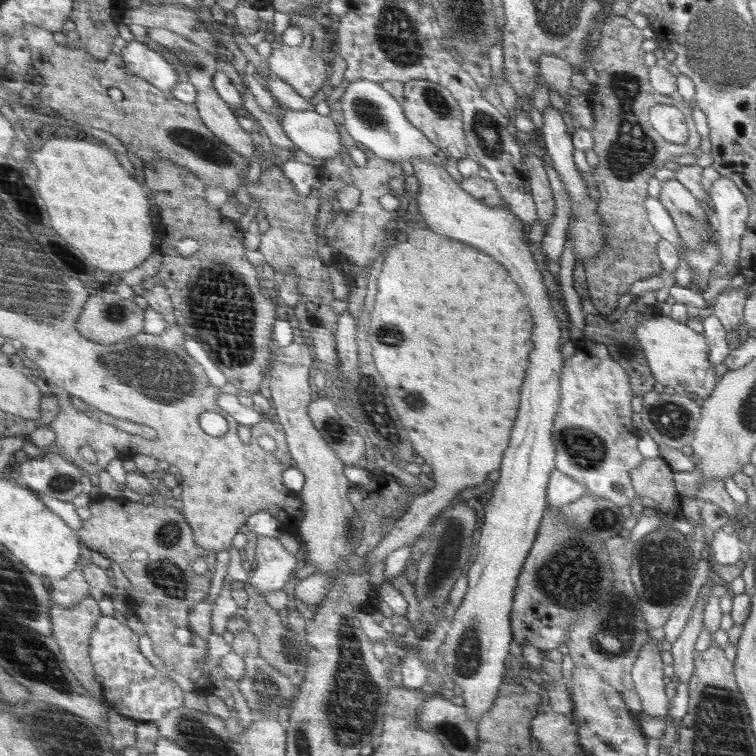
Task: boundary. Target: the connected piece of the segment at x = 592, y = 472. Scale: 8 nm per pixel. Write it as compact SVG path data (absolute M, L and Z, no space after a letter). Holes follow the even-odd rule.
M579 340L576 341L575 354L564 362L560 387L561 408L553 428L554 443L557 446L556 469L581 482L590 496L610 499L620 507L638 502L632 483L632 471L645 462L646 458L638 452L640 433L639 429L634 428L634 390L626 370L609 355L602 343L586 345L584 340ZM614 484L624 486L624 491L614 491Z

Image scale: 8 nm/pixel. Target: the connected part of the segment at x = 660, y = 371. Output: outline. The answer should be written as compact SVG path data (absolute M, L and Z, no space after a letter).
M658 314L643 320L634 331L644 351L652 376L664 387L670 386L677 394L696 394L699 402L713 393L717 384L715 366L709 361L709 343L702 333L690 329L686 323Z

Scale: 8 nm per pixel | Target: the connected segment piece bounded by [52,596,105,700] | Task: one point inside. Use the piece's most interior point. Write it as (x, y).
(73, 628)

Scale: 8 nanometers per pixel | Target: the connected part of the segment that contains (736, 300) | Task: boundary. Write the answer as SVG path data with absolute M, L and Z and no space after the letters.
M742 287L723 289L717 294L714 305L715 315L726 332L743 328L747 300L747 292Z

